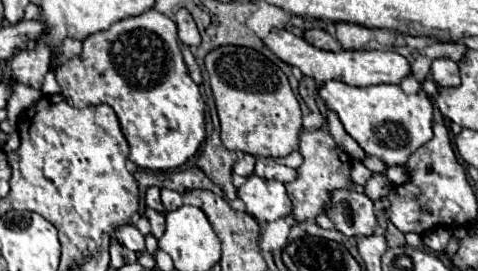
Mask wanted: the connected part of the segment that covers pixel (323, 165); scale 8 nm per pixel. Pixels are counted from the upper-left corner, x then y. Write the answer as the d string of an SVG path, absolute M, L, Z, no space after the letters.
M301 131L299 153L303 155L303 165L297 169L297 179L287 183L287 195L293 203L293 217L301 221L315 221L317 215L325 213L331 205L331 195L337 189L353 189L351 181L351 159L347 153L339 151L333 137L325 131Z

